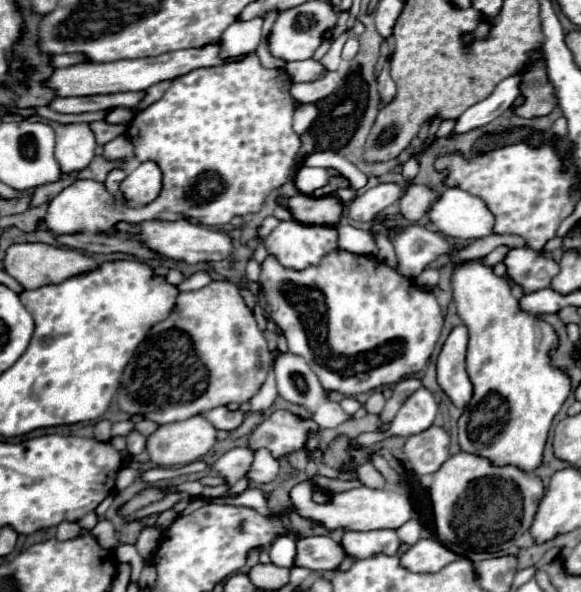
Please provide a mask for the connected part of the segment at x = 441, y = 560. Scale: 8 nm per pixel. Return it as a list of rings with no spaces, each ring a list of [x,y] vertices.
[[[420,539],[400,555],[400,565],[412,573],[436,573],[456,559],[458,555],[446,549],[438,539]]]

